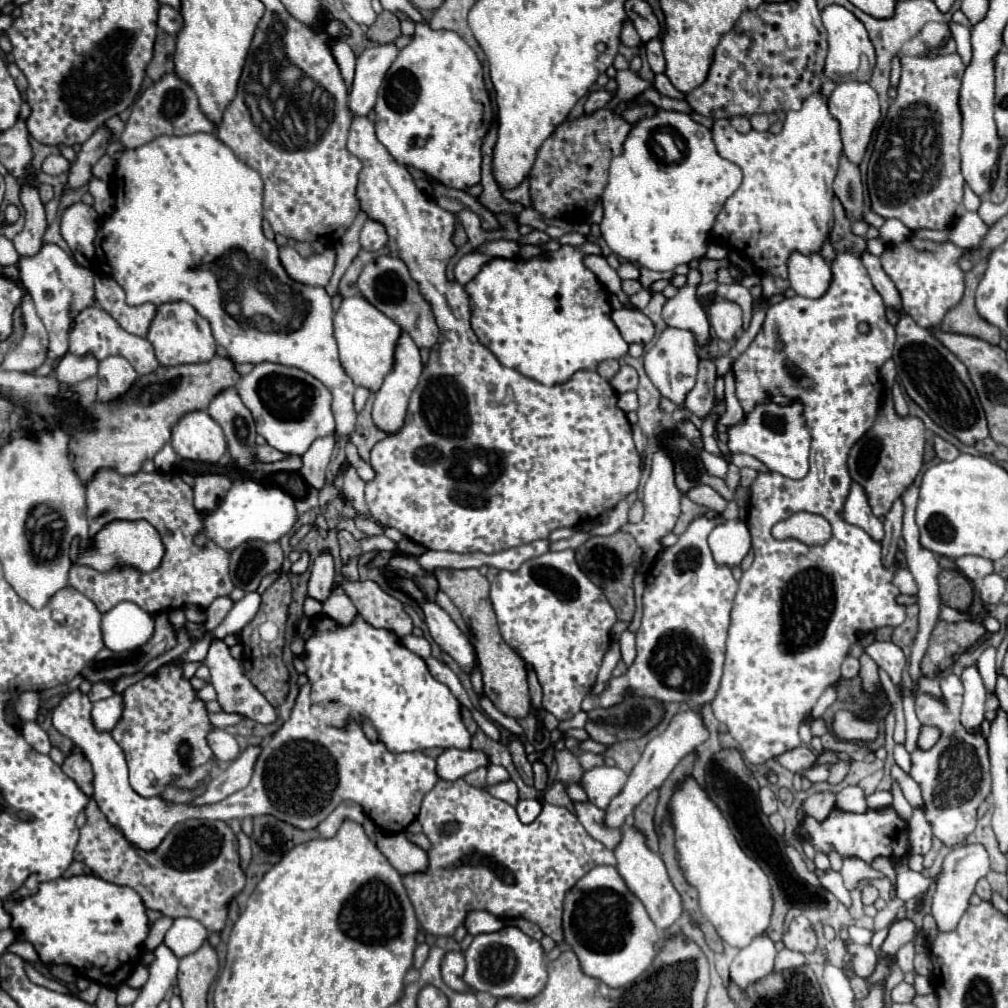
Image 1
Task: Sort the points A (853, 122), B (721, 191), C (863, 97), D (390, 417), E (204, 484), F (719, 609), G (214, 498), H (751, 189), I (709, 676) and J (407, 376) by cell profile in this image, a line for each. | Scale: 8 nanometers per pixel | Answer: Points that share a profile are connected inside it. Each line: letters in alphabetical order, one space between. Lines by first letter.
A C
B
D J
E G
F I
H

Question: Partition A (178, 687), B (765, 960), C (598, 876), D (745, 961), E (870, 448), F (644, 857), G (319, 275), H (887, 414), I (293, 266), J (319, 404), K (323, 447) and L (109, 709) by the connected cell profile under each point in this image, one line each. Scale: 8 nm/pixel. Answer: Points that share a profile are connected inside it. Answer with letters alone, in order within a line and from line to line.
A
B D
C
E H
F
G I
J
K
L

